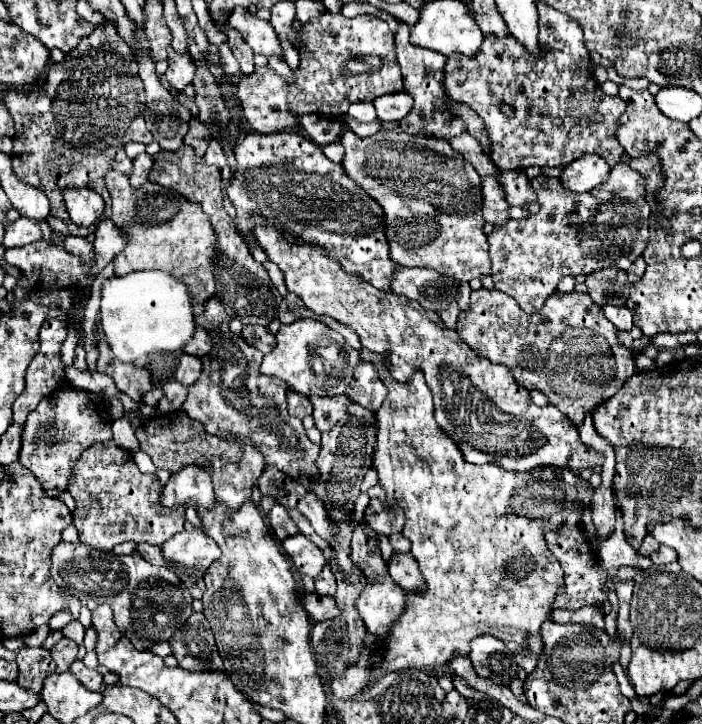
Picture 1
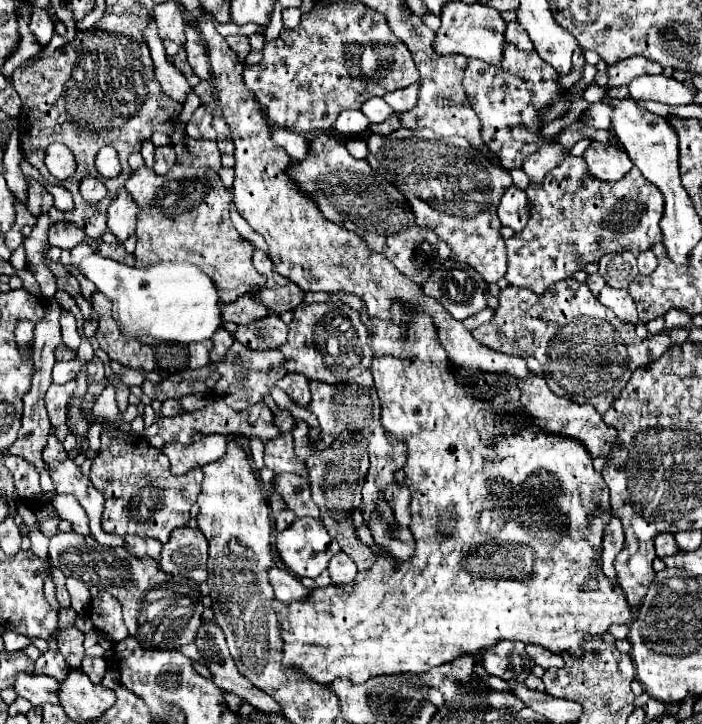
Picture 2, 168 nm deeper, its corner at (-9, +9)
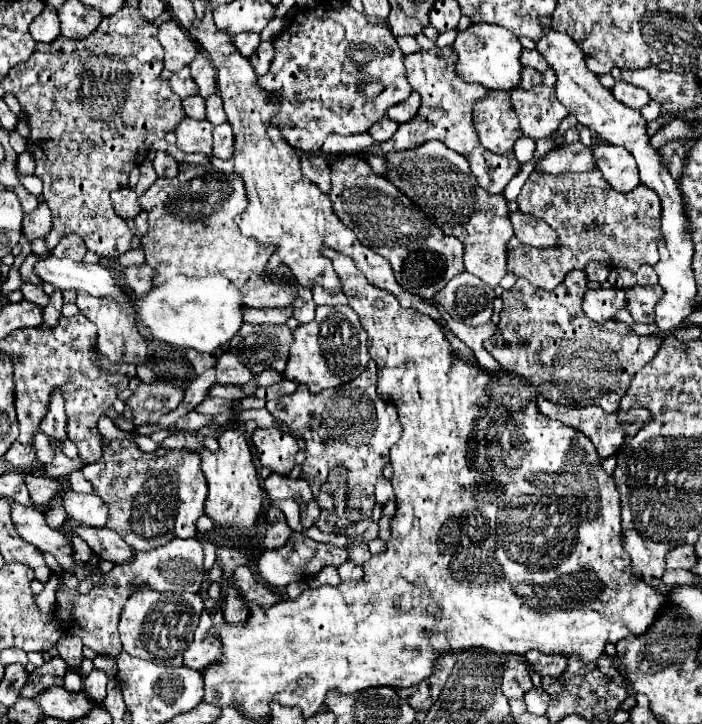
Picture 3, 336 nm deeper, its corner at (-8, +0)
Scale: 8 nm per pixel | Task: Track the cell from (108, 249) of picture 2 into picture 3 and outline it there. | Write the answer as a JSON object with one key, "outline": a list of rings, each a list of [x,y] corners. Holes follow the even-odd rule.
{"outline":[[[148,264],[126,266],[126,268],[122,268],[122,284],[128,286],[132,292],[142,294],[152,288],[152,282],[150,282],[152,274],[154,274],[154,270]]]}

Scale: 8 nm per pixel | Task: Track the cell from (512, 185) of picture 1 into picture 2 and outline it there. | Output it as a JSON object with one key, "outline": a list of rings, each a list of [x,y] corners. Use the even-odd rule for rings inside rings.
{"outline":[[[555,141],[555,143],[546,143],[537,153],[527,156],[522,168],[531,181],[541,183],[543,177],[551,169],[555,169],[563,159],[565,159],[565,149],[559,141]]]}

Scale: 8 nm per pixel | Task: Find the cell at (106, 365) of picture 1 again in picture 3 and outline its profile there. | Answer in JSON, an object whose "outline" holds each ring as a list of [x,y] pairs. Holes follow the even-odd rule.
{"outline":[[[78,292],[78,308],[80,312],[98,326],[98,338],[96,338],[96,348],[98,354],[110,362],[124,362],[124,364],[144,364],[148,360],[146,354],[146,342],[138,334],[136,324],[132,316],[126,312],[126,308],[118,308],[114,300],[98,300],[94,296],[86,296],[86,292]]]}

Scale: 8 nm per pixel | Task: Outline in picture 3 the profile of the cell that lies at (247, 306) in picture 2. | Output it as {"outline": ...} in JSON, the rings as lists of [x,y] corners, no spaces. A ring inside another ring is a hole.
{"outline":[[[292,306],[286,308],[244,308],[244,322],[248,324],[286,324],[292,316]]]}

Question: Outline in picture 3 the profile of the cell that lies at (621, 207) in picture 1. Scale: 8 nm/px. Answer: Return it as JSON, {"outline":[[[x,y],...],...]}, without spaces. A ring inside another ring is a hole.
{"outline":[[[596,168],[562,176],[542,176],[532,172],[516,202],[520,210],[546,220],[546,224],[558,234],[558,242],[548,248],[518,246],[508,250],[508,274],[524,278],[536,288],[554,290],[564,282],[568,272],[584,270],[588,262],[622,266],[634,272],[642,264],[654,266],[658,262],[656,244],[660,240],[662,206],[658,194],[642,184],[628,194],[620,194],[602,180],[602,174]]]}

